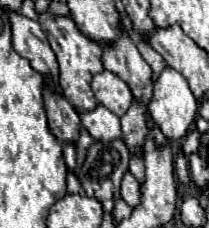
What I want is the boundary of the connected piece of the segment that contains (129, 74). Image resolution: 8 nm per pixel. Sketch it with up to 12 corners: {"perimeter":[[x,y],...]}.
{"perimeter":[[128,34],[102,48],[104,68],[152,100],[152,68]]}

